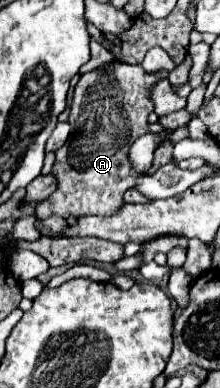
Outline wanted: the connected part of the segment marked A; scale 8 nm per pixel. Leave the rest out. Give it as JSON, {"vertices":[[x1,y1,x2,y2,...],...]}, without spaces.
{"vertices":[[110,62,98,70,82,74,82,78,74,88,70,116,68,116,72,132,70,138,64,142,64,146,56,150,56,162,52,168,52,172,58,176,58,188,50,198,36,204,36,218,44,220,54,214,62,218,70,218,70,216,80,218,90,214,110,216,124,204,122,196,128,188,134,186,134,176,138,176,130,168,126,160,126,152,134,138,142,136,142,132,148,132,148,114,154,110,152,102,148,100,148,90,158,78,166,78,166,74,168,72,148,74,142,70,142,66,132,66,124,62]]}

